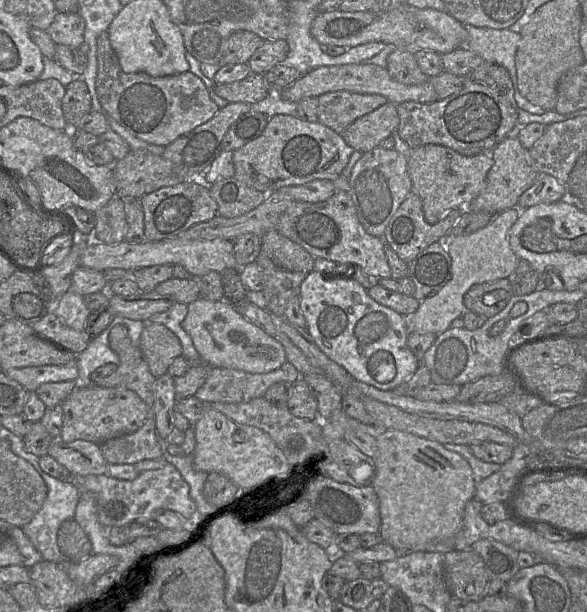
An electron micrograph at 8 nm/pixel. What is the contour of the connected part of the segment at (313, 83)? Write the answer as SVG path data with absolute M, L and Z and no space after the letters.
M346 64L336 66L321 66L301 75L293 84L281 91L281 97L298 103L308 97L318 97L334 91L350 91L360 94L378 94L396 105L402 102L414 101L433 103L438 99L430 80L418 85L406 85L393 79L387 68L375 64Z

